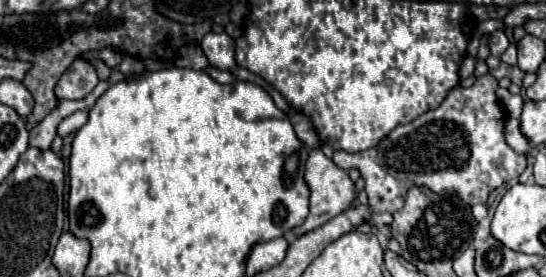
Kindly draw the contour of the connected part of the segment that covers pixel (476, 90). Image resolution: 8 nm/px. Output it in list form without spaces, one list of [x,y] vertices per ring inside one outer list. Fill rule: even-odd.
[[[490,73],[478,77],[472,87],[456,85],[446,95],[446,101],[442,101],[438,109],[432,109],[430,113],[422,113],[422,117],[416,117],[412,123],[398,125],[370,153],[346,153],[338,149],[334,151],[332,161],[344,171],[350,171],[350,169],[360,171],[360,175],[366,181],[366,193],[370,199],[372,213],[398,211],[404,205],[404,195],[412,185],[424,185],[434,193],[462,197],[462,201],[466,201],[468,205],[486,203],[488,195],[496,187],[500,187],[502,183],[510,179],[516,179],[526,169],[526,157],[520,153],[514,153],[514,149],[506,145],[506,139],[502,133],[504,113],[496,99],[496,87],[498,87],[498,81]]]

